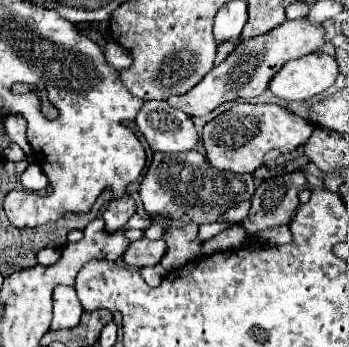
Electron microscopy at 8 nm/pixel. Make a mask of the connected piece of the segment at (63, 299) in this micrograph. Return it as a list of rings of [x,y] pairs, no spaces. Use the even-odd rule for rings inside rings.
[[[57,286],[53,290],[51,330],[77,326],[81,314],[83,314],[83,306],[81,306],[81,302],[77,298],[75,288],[73,286]]]

